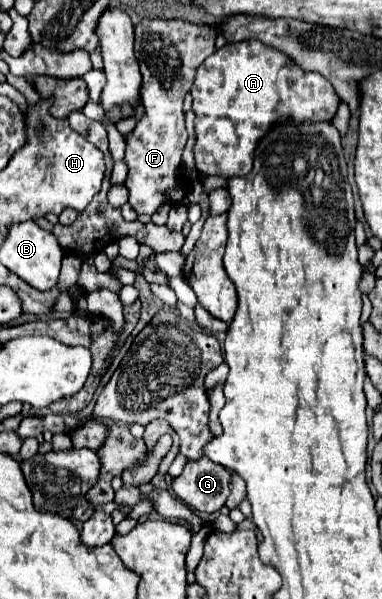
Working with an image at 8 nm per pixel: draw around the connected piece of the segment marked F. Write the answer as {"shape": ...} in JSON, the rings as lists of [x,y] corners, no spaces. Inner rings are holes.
{"shape":[[[143,18],[135,24],[135,54],[141,66],[141,104],[145,108],[143,116],[137,120],[135,128],[125,136],[125,162],[129,166],[127,176],[127,190],[129,190],[129,204],[137,214],[153,214],[163,202],[179,204],[187,196],[187,188],[181,184],[181,152],[187,144],[187,130],[185,130],[185,114],[183,114],[183,98],[193,84],[195,70],[215,52],[215,38],[217,30],[209,26],[197,26],[183,20],[159,20],[159,18]]]}

